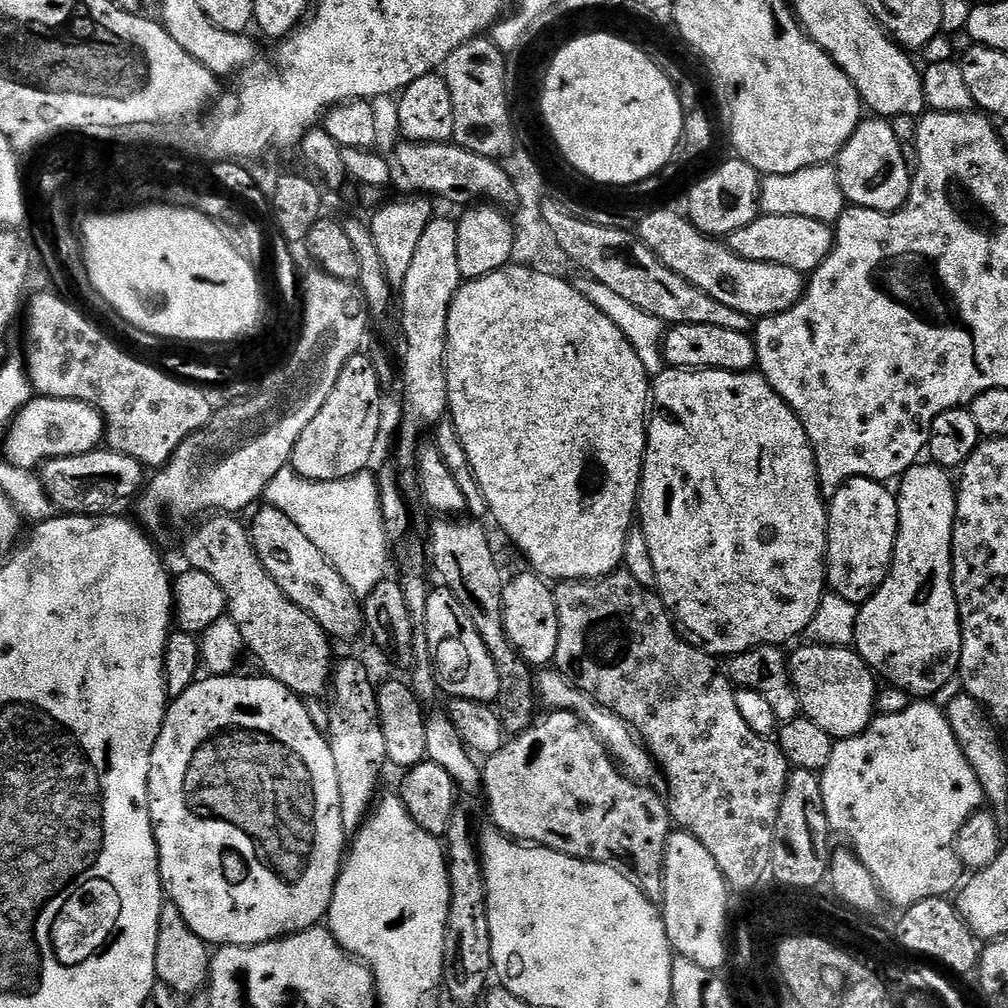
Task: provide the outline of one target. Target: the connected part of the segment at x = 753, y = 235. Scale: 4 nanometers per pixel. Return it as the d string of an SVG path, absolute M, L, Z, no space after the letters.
M794 214L777 216L757 215L754 222L742 226L742 230L727 237L726 243L732 251L747 260L770 262L790 266L794 270L811 274L827 258L832 249L833 229L823 220L804 218Z

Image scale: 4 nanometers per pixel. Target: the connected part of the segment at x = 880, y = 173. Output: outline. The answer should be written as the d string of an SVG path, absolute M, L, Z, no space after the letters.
M884 118L861 119L860 125L834 160L836 178L845 201L857 208L869 208L879 212L897 212L908 200L912 188L910 160L904 157L904 148Z

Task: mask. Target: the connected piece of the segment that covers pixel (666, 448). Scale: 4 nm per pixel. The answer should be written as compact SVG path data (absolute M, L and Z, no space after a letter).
M665 367L662 372L651 381L650 384L650 415L646 420L648 429L648 437L646 438L646 450L644 451L644 469L640 475L640 495L638 497L638 524L643 528L646 534L646 543L650 545L650 558L654 561L654 574L656 575L656 588L658 595L664 602L665 608L678 621L679 627L683 629L689 637L695 638L701 645L706 646L707 651L717 658L731 658L740 652L748 652L751 648L755 648L757 644L775 644L784 646L787 640L792 640L796 635L803 633L807 629L809 621L812 620L820 599L826 594L826 565L824 562L824 551L828 545L828 510L826 507L825 497L820 497L821 481L818 479L818 465L816 462L816 454L814 446L808 441L806 430L802 426L802 422L796 417L795 410L786 403L782 397L776 393L770 386L770 382L766 382L766 378L760 375L759 371L749 370L746 372L731 372L730 370L722 370L721 368L673 368Z

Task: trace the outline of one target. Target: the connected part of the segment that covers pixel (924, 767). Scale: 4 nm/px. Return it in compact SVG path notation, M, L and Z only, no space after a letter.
M924 698L917 699L915 702L917 704L912 704L909 708L902 709L901 712L888 712L885 716L880 717L877 715L869 723L865 732L860 732L845 740L835 741L832 745L830 760L826 762L823 772L819 773L822 802L826 810L829 829L835 835L837 832L842 839L848 840L847 847L855 852L862 862L862 866L866 866L866 870L870 870L874 882L880 888L881 897L887 903L889 900L892 904L900 904L901 909L923 905L924 900L931 896L947 897L957 887L958 881L961 879L962 865L956 855L956 836L959 834L960 827L971 818L973 812L985 803L984 791L978 782L978 774L974 774L970 762L966 762L966 754L962 754L962 746L958 746L958 738L954 738L954 730L950 730L950 722L945 709L941 705L939 708L936 704L927 704L929 701Z

